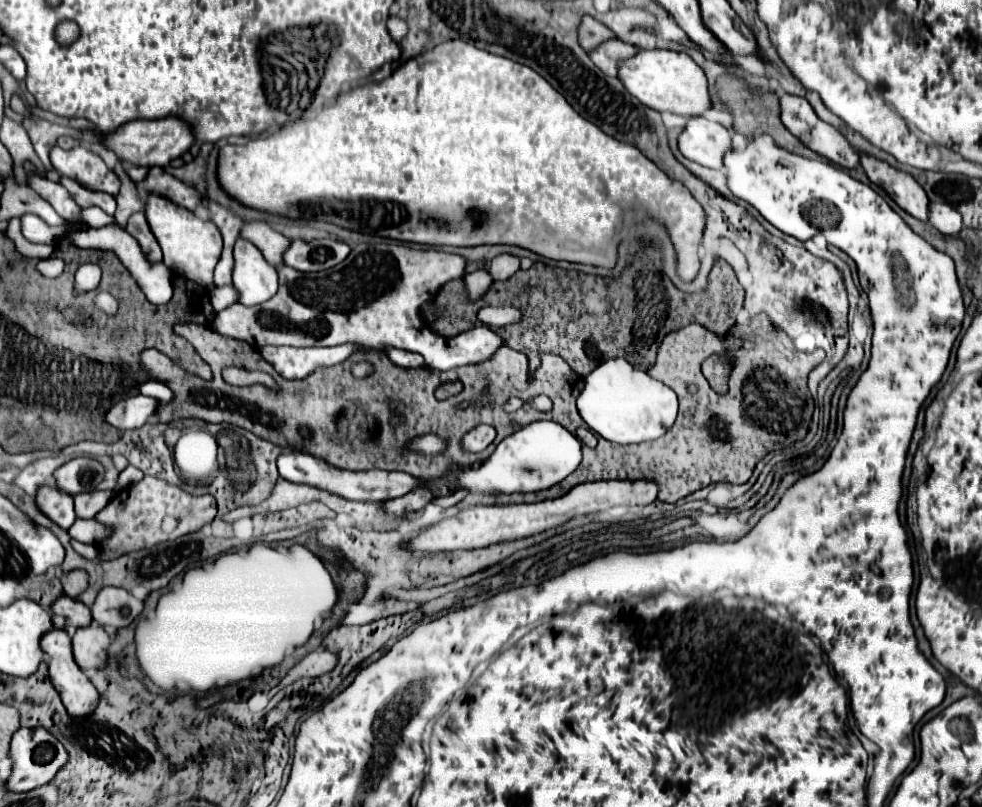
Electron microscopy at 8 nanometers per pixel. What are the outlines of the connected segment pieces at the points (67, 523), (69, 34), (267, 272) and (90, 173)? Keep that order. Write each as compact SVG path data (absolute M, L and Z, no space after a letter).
M41 485L35 495L35 503L39 511L49 517L53 523L57 523L61 529L69 529L75 523L75 511L73 511L73 497L69 493L63 493L55 487Z
M61 21L55 29L55 39L63 47L77 41L77 37L79 37L79 25L75 21Z
M239 237L237 243L235 243L233 259L235 259L235 263L233 263L233 285L241 293L239 303L257 305L257 303L271 299L277 293L277 271L273 267L269 267L269 263L265 263L261 251L253 243Z
M53 145L49 151L51 163L59 175L71 177L87 189L105 191L109 195L117 195L119 179L113 171L107 169L103 159L93 151L77 145L69 151Z

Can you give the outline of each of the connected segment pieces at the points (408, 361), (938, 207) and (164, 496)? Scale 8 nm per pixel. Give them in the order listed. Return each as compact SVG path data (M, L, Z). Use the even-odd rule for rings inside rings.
M387 351L389 359L395 361L397 365L401 367L423 367L425 365L425 359L419 355L419 353L409 353L409 351Z
M929 203L929 223L943 235L955 235L963 229L959 211L949 207L947 203Z
M145 475L143 481L115 493L111 503L107 503L107 507L99 511L99 515L95 517L99 523L111 529L109 537L105 537L99 543L97 559L111 561L121 555L141 549L151 549L163 541L171 541L187 533L195 533L205 523L211 523L215 519L215 513L217 513L217 505L213 495L195 497L157 477Z

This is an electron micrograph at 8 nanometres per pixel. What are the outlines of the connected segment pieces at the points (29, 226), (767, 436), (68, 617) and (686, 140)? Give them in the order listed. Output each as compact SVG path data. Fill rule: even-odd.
M23 215L21 217L21 225L23 225L25 239L29 239L31 243L53 245L59 237L63 237L67 233L65 227L47 225L43 219L39 219L39 215Z
M757 315L741 325L735 323L735 327L731 327L731 331L727 331L725 335L715 335L713 331L707 331L703 325L697 325L697 323L671 331L661 341L655 365L647 371L651 377L669 385L679 397L679 415L677 415L671 431L667 431L667 435L663 435L659 441L655 439L655 441L635 443L635 445L617 445L617 443L611 443L611 441L599 437L599 445L595 449L583 447L581 465L567 479L563 479L563 483L557 483L551 489L543 489L543 491L535 491L535 493L501 495L501 503L537 503L537 501L561 497L579 483L609 481L609 479L653 481L659 485L657 499L665 501L665 503L675 503L681 497L687 497L689 493L693 493L701 487L707 487L709 483L721 483L721 481L723 483L745 483L751 477L757 461L763 459L769 451L789 447L807 435L809 421L813 415L813 399L807 389L807 375L823 359L825 359L823 349L815 349L813 353L797 351L795 345L791 343L791 337L785 331L779 331L767 319L767 315ZM709 355L721 355L723 359L727 359L727 355L733 355L733 363L731 363L733 367L729 373L729 391L723 395L715 393L701 373L701 363ZM689 385L695 385L697 389L691 393L687 389Z
M61 597L53 603L53 625L55 629L79 629L91 625L91 609L85 607L81 601L71 597Z
M691 117L679 137L679 149L687 159L703 167L723 169L723 155L733 149L731 133L715 121Z

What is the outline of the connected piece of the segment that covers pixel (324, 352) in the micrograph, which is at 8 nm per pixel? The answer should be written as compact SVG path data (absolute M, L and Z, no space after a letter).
M339 345L339 347L313 347L313 349L293 349L293 347L259 347L259 353L279 371L285 379L303 379L319 365L335 365L345 361L353 347L357 345Z

